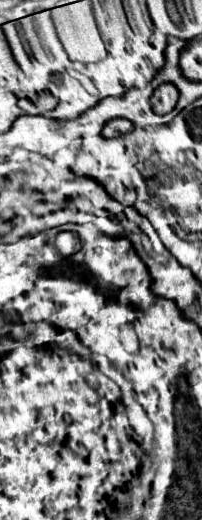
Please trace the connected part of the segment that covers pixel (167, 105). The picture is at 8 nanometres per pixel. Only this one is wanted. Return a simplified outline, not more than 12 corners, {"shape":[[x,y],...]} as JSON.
{"shape":[[164,83],[150,99],[156,115],[166,115],[178,101],[176,87]]}

